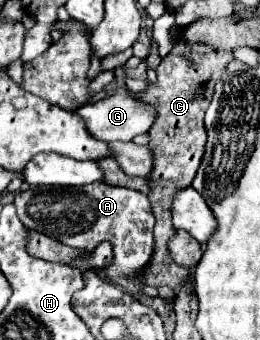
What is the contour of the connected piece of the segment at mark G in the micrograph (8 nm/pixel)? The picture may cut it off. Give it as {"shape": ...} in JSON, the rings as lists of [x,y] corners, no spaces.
{"shape":[[[125,82],[117,84],[117,90],[111,96],[105,96],[95,104],[81,106],[77,110],[77,114],[85,120],[85,126],[91,132],[91,136],[97,140],[103,140],[103,142],[115,142],[115,140],[129,142],[135,136],[149,132],[149,128],[153,126],[153,120],[157,116],[157,112],[153,112],[153,108],[149,108],[149,104],[137,100],[133,94],[127,92]]]}

